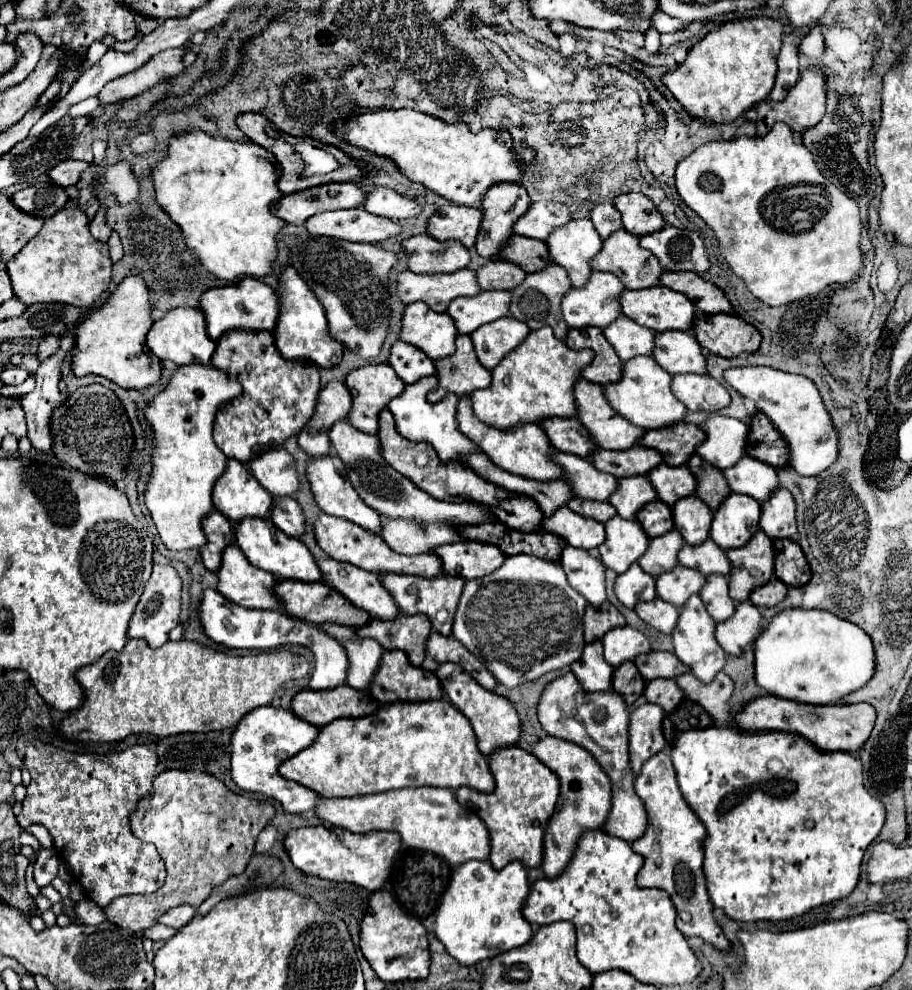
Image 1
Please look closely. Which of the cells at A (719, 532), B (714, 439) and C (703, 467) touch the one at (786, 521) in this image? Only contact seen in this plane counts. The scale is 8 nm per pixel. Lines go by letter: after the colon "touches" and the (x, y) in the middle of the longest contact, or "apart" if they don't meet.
A: touches (760, 515)
B: apart
C: apart

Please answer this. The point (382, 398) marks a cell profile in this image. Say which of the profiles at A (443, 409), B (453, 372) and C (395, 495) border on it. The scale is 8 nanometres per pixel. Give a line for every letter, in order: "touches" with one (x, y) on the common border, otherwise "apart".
A: touches (396, 396)
B: apart
C: touches (358, 428)

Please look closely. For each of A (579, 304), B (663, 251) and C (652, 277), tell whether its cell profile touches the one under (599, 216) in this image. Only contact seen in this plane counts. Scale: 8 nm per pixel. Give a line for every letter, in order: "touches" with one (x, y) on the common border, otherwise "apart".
A: apart
B: apart
C: touches (612, 233)

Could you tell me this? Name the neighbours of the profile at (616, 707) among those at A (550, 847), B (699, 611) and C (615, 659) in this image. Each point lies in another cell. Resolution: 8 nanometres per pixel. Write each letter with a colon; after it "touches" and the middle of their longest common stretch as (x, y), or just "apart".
A: touches (598, 765)
B: apart
C: apart

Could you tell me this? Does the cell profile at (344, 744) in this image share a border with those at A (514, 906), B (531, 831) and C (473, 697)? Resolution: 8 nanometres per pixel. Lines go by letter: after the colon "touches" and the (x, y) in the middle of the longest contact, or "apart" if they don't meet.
A: apart
B: touches (478, 789)
C: touches (470, 725)

